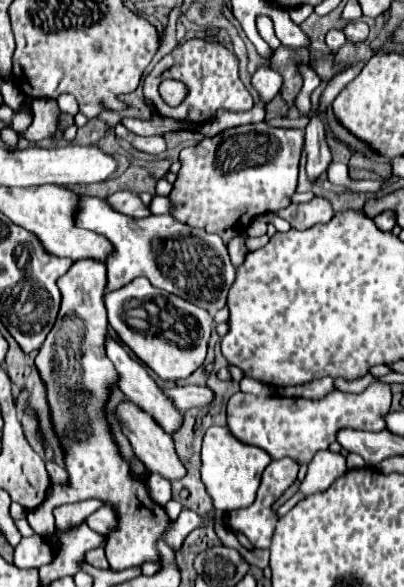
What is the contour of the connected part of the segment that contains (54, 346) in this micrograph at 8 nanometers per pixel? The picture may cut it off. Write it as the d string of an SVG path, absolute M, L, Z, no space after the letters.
M78 260L64 276L60 276L56 284L62 292L62 308L58 312L54 328L40 348L36 366L42 374L42 380L46 382L56 434L62 438L62 444L66 448L66 470L70 476L70 484L52 484L44 504L28 512L26 520L36 534L50 536L56 532L52 516L52 510L56 506L86 498L98 498L114 508L120 522L120 528L110 532L104 546L110 568L126 570L142 566L146 562L158 562L160 552L156 544L160 538L164 538L172 546L180 546L192 530L206 526L208 520L192 510L182 510L180 518L172 522L164 508L150 498L144 480L136 478L130 472L130 462L118 454L118 446L110 436L104 418L104 404L110 386L116 386L118 374L114 372L114 366L104 352L108 330L104 308L106 264L100 260Z

